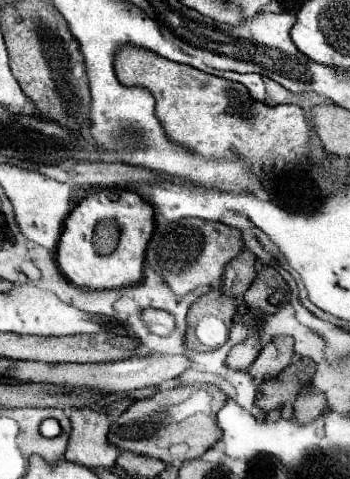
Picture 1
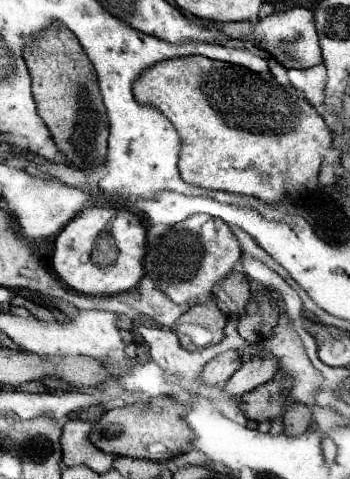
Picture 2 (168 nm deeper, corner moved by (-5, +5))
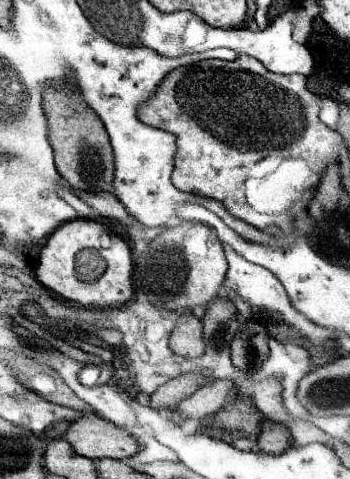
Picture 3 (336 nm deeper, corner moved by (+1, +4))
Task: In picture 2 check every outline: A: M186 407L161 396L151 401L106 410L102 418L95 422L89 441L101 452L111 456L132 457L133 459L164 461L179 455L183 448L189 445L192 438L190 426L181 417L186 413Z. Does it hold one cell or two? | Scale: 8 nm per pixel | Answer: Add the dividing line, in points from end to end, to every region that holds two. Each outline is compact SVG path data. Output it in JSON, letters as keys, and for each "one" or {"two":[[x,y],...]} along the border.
{"A":"one"}

